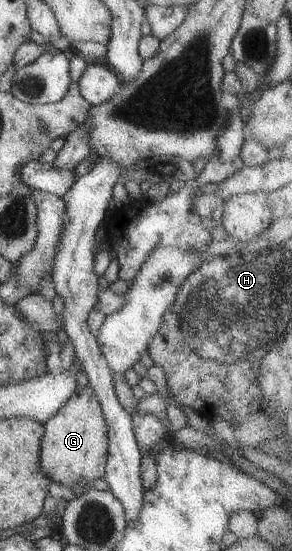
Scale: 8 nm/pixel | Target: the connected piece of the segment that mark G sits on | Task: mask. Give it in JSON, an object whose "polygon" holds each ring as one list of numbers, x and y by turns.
{"polygon":[[88,386,74,387,71,395,64,401,60,410,48,419,43,426,43,437,39,451,40,472,45,474,50,481,57,482,67,488,72,484,79,483,80,478,87,481,86,487,90,485,88,480,95,480,103,476,105,471,105,462,107,459,107,426,94,390]]}

